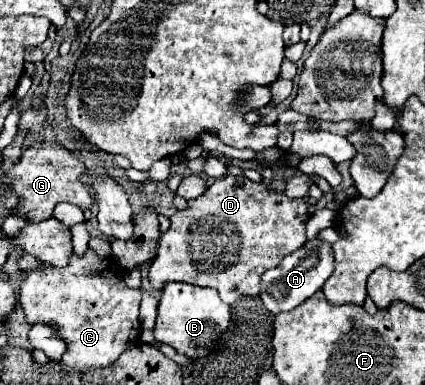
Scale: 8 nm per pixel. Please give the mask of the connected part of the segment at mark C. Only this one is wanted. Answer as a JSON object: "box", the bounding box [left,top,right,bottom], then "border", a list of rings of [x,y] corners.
{"box":[20,249,142,369],"border":[[[92,249],[80,259],[76,253],[72,253],[70,263],[62,269],[44,265],[46,269],[38,271],[26,271],[20,275],[22,279],[22,293],[20,293],[20,305],[26,313],[26,319],[30,325],[34,323],[50,323],[52,327],[58,329],[58,333],[68,341],[68,353],[64,353],[62,363],[72,367],[72,369],[98,369],[98,367],[108,367],[112,365],[126,349],[138,345],[138,335],[142,331],[140,321],[138,321],[138,311],[140,311],[140,301],[142,301],[142,291],[140,289],[130,289],[126,287],[122,279],[122,269],[116,265],[116,261],[98,257]]]}

